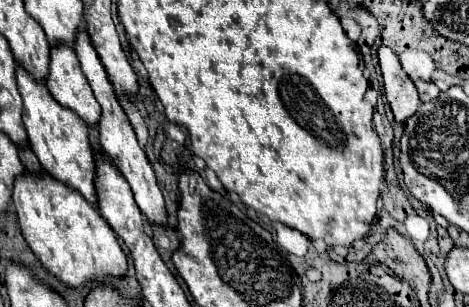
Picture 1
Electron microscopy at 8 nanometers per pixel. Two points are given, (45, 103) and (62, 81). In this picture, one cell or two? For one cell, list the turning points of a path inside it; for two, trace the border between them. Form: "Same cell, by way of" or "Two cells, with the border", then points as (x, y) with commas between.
Two cells, with the border (45, 82), (52, 97), (60, 105), (69, 107), (74, 113), (77, 113), (86, 122), (86, 125), (89, 126)

